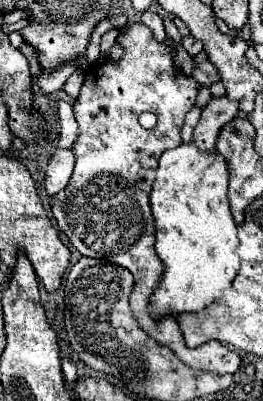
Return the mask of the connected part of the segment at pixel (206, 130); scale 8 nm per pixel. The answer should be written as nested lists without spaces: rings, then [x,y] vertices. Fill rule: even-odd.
[[[211,96],[207,106],[203,108],[199,124],[195,126],[193,142],[205,152],[213,150],[215,140],[219,136],[219,130],[227,122],[237,118],[237,114],[239,114],[239,102],[237,100],[229,100],[227,96]]]

